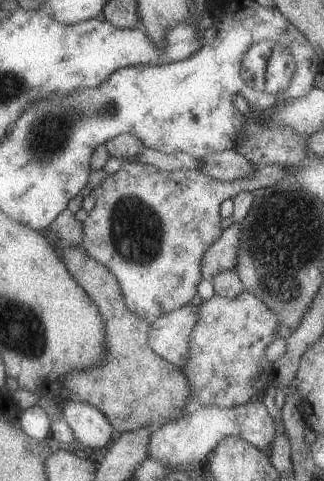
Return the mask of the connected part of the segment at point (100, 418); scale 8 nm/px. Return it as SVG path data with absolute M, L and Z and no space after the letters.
M65 402L62 417L71 427L75 440L86 448L101 448L111 438L112 426L105 415L86 402Z

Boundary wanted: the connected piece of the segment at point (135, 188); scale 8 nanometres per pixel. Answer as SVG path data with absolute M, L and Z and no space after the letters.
M123 162L117 172L108 174L97 188L87 191L95 197L95 203L82 222L81 248L117 279L125 306L139 318L150 322L181 308L195 296L197 284L203 279L201 257L222 233L219 204L238 192L271 186L287 177L291 177L291 170L275 164L255 169L247 178L221 181L194 169L167 172L149 164Z

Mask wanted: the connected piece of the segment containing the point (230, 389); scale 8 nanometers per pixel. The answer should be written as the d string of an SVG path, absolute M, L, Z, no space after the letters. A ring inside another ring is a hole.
M243 288L243 292L241 294L237 294L235 298L221 298L221 296L217 296L217 294L213 294L211 298L203 301L198 304L198 317L197 322L195 322L195 326L193 326L193 330L189 333L189 356L185 366L181 369L181 372L184 373L185 378L187 378L187 382L189 382L189 392L191 396L189 396L188 407L195 406L218 406L219 408L233 408L242 404L245 404L248 401L248 398L255 397L257 392L261 390L261 388L268 387L269 384L272 383L273 379L276 377L276 373L274 372L272 363L267 360L265 357L265 348L271 344L271 342L275 342L275 339L279 337L277 334L277 326L279 326L279 320L277 320L277 316L274 316L273 310L269 310L261 300L259 300L253 294L247 292L245 288Z

